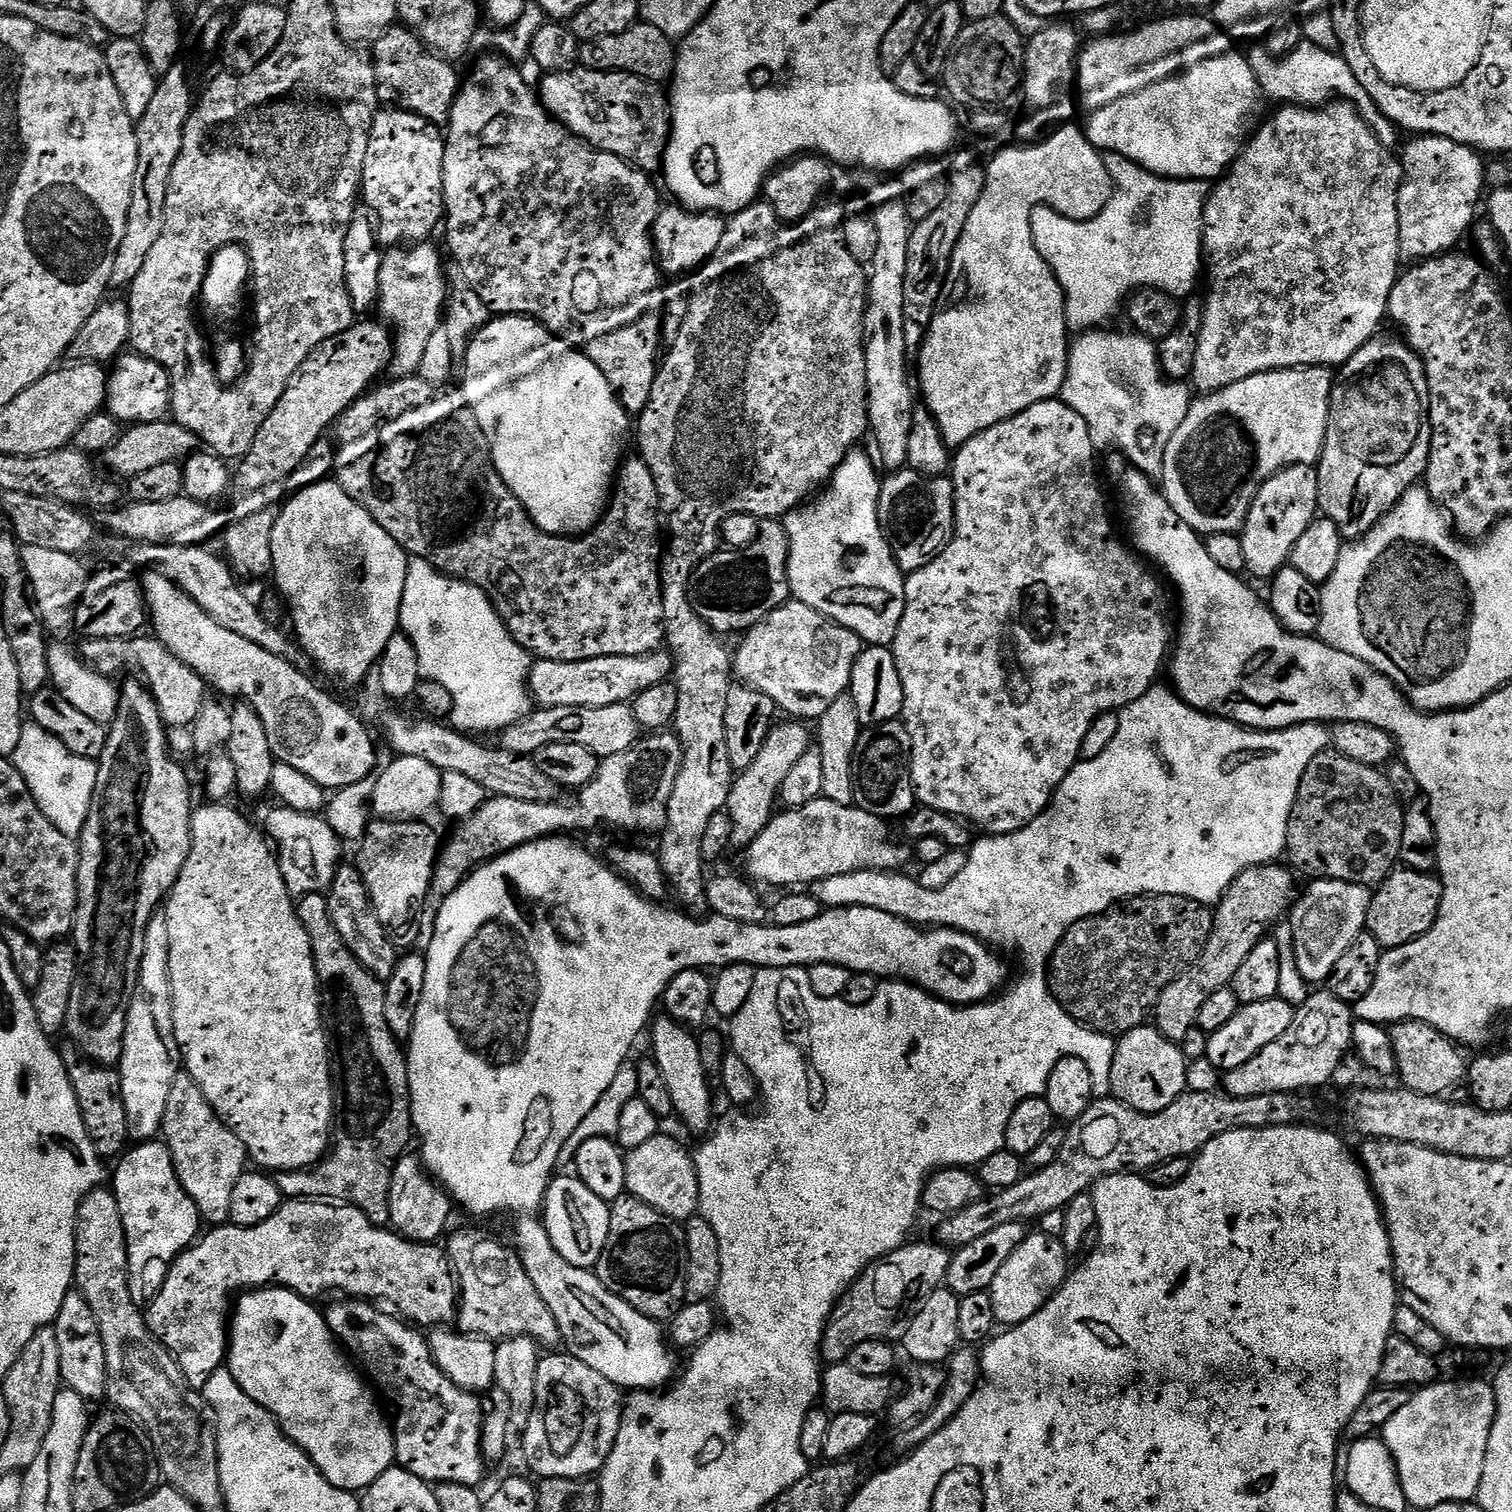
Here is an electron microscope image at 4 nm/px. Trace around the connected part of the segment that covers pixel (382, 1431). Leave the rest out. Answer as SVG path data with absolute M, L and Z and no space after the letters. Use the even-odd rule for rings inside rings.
M269 1286L243 1293L235 1301L234 1315L230 1320L226 1366L234 1374L238 1386L242 1386L242 1390L246 1390L246 1394L250 1394L258 1406L265 1408L280 1423L286 1435L307 1452L316 1469L335 1488L360 1494L387 1468L393 1467L396 1433L389 1417L387 1420L383 1410L376 1405L377 1393L371 1387L364 1388L360 1381L361 1373L346 1355L345 1349L334 1339L325 1313L321 1309L319 1312L316 1307L313 1301L305 1300L289 1288Z

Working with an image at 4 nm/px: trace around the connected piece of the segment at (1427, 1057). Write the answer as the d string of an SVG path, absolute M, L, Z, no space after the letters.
M1403 1020L1401 1024L1391 1025L1390 1031L1394 1042L1398 1080L1403 1087L1420 1096L1443 1097L1448 1094L1444 1092L1465 1083L1466 1059L1460 1053L1463 1051L1437 1028L1417 1020Z

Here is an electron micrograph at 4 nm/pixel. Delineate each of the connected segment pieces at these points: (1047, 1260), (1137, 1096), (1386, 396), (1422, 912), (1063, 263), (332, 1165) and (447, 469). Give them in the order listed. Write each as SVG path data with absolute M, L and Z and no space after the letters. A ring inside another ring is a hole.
M1041 1230L1034 1232L1033 1236L1032 1233L1025 1235L1018 1250L1006 1258L1002 1270L998 1270L998 1278L992 1283L990 1291L997 1325L1015 1326L1026 1322L1026 1318L1034 1318L1068 1279L1070 1254L1064 1249L1063 1239L1047 1236Z
M1154 1026L1130 1030L1115 1041L1114 1062L1110 1066L1111 1095L1136 1112L1166 1110L1188 1086L1189 1061L1179 1043L1167 1040Z
M1377 335L1366 346L1362 346L1354 353L1349 360L1335 373L1332 386L1332 401L1330 402L1330 414L1328 415L1328 425L1326 426L1326 438L1324 439L1324 449L1318 461L1318 471L1320 473L1320 508L1323 515L1329 520L1333 520L1338 526L1341 536L1345 541L1351 542L1362 539L1376 523L1378 523L1393 506L1400 501L1417 483L1416 480L1425 475L1428 471L1428 459L1432 453L1432 423L1428 417L1428 411L1432 405L1432 395L1428 389L1428 379L1424 362L1418 353L1411 351L1403 339L1395 340L1392 336Z
M1403 866L1393 868L1389 876L1372 892L1372 901L1364 923L1367 935L1373 936L1384 950L1414 942L1434 926L1442 906L1443 893L1444 886L1440 883L1439 875Z
M1117 152L1107 153L1103 157L1104 165L1108 167L1114 181L1112 197L1103 210L1089 215L1087 218L1073 218L1071 215L1056 212L1053 208L1035 208L1030 214L1030 230L1034 238L1034 246L1044 255L1044 261L1054 270L1058 282L1064 291L1064 313L1069 329L1073 333L1083 334L1099 329L1107 320L1112 320L1116 315L1121 315L1122 302L1127 301L1133 292L1141 288L1157 288L1166 294L1177 298L1188 298L1193 295L1196 288L1196 279L1202 276L1202 257L1204 255L1204 207L1208 202L1210 188L1202 180L1170 180L1167 176L1155 176L1153 172L1148 172L1141 164L1135 164L1133 160L1128 160L1124 156L1119 156Z
M323 892L299 897L296 913L310 938L314 954L316 981L320 983L320 994L325 1005L332 1004L330 1020L336 1025L330 1028L330 1052L334 1059L332 1066L332 1086L336 1098L335 1119L348 1120L352 1128L337 1127L330 1141L330 1155L319 1164L302 1172L281 1172L275 1177L280 1192L288 1200L314 1200L335 1202L341 1206L357 1208L370 1222L381 1226L390 1218L390 1178L394 1178L394 1166L409 1151L408 1143L413 1143L412 1099L408 1085L408 1061L401 1041L394 1038L386 1022L386 998L384 984L342 942L342 934L330 918L330 906Z
M419 375L401 376L389 379L389 384L381 383L341 414L334 425L336 440L334 444L334 468L340 477L340 489L354 502L358 502L374 519L390 538L399 542L409 557L430 562L439 572L451 576L453 580L464 580L468 584L478 586L492 600L498 615L504 619L508 633L515 638L520 647L533 657L554 662L574 662L589 660L599 656L645 656L657 651L665 643L664 635L664 595L660 585L660 566L662 563L662 517L660 515L660 495L654 482L654 474L650 474L650 466L639 458L625 459L620 465L616 477L614 491L610 503L600 518L599 524L590 532L579 538L571 536L552 536L542 531L532 521L530 514L522 506L518 498L502 482L498 470L492 461L492 451L486 442L486 434L482 434L482 426L478 426L478 418L474 418L472 407L466 402L463 391L459 387L452 388L448 384L432 384L421 380Z

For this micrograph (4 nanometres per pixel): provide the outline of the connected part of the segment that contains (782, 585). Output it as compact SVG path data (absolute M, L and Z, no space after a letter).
M768 518L761 523L758 538L745 548L717 550L692 573L692 605L718 634L743 634L762 622L792 596L788 581L788 535L783 523Z

